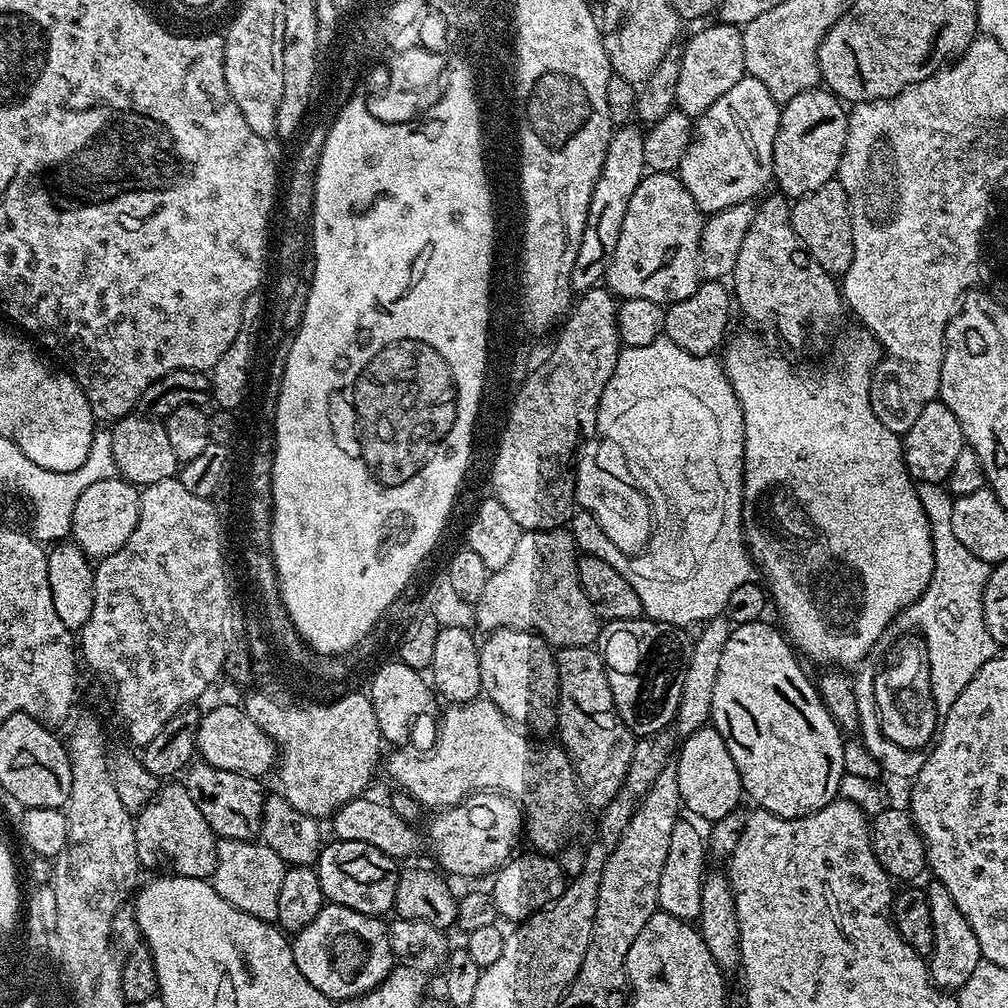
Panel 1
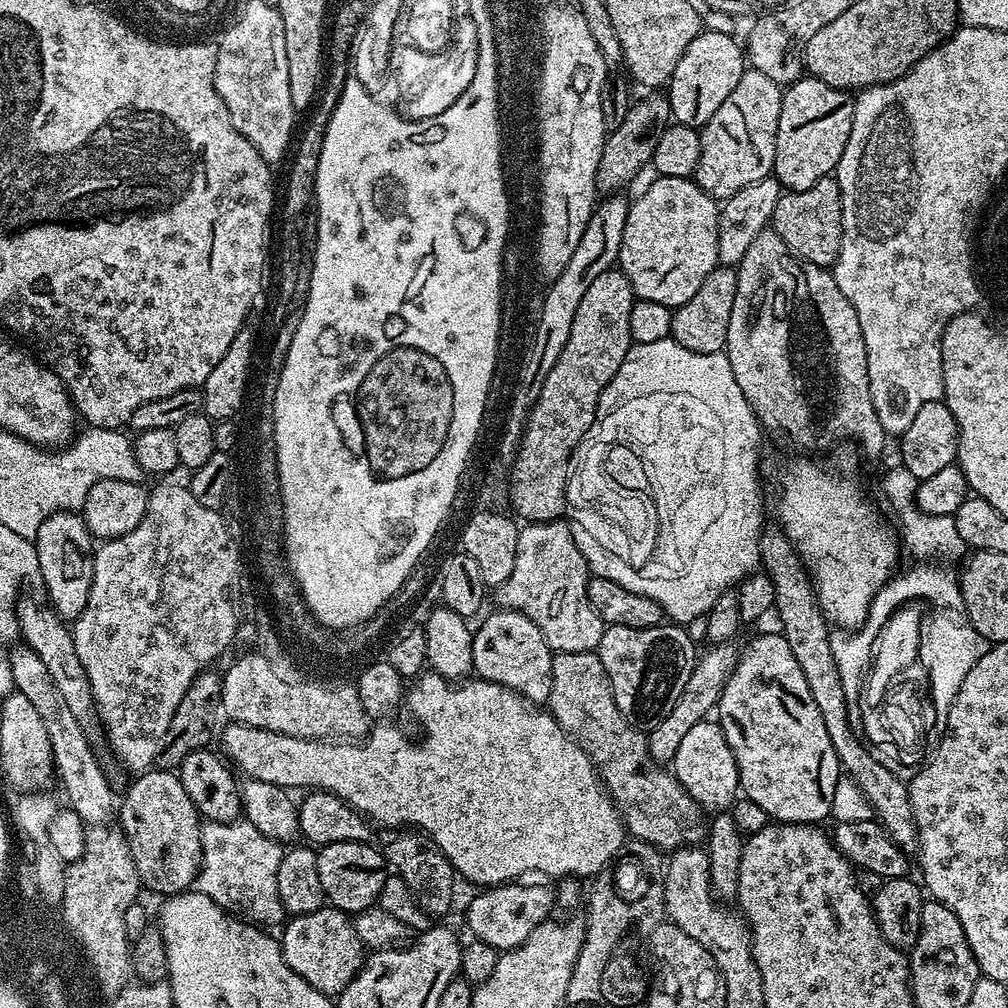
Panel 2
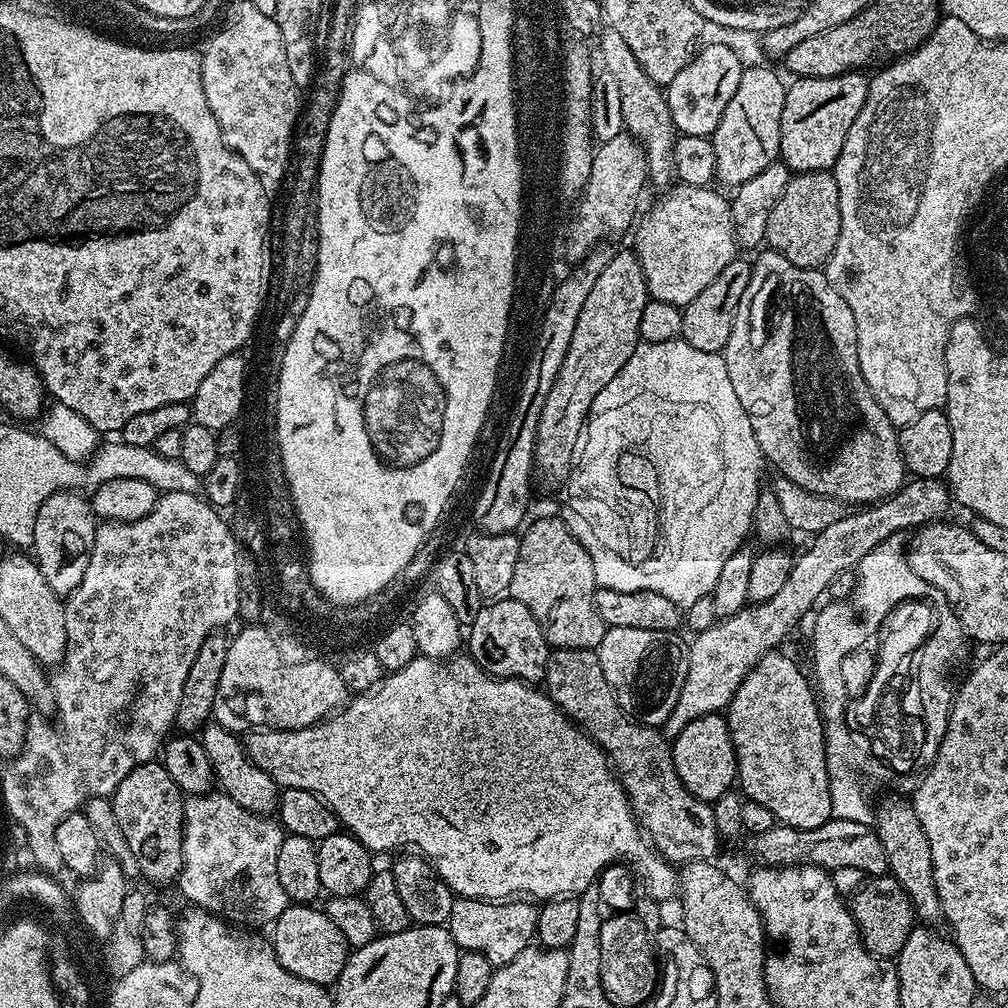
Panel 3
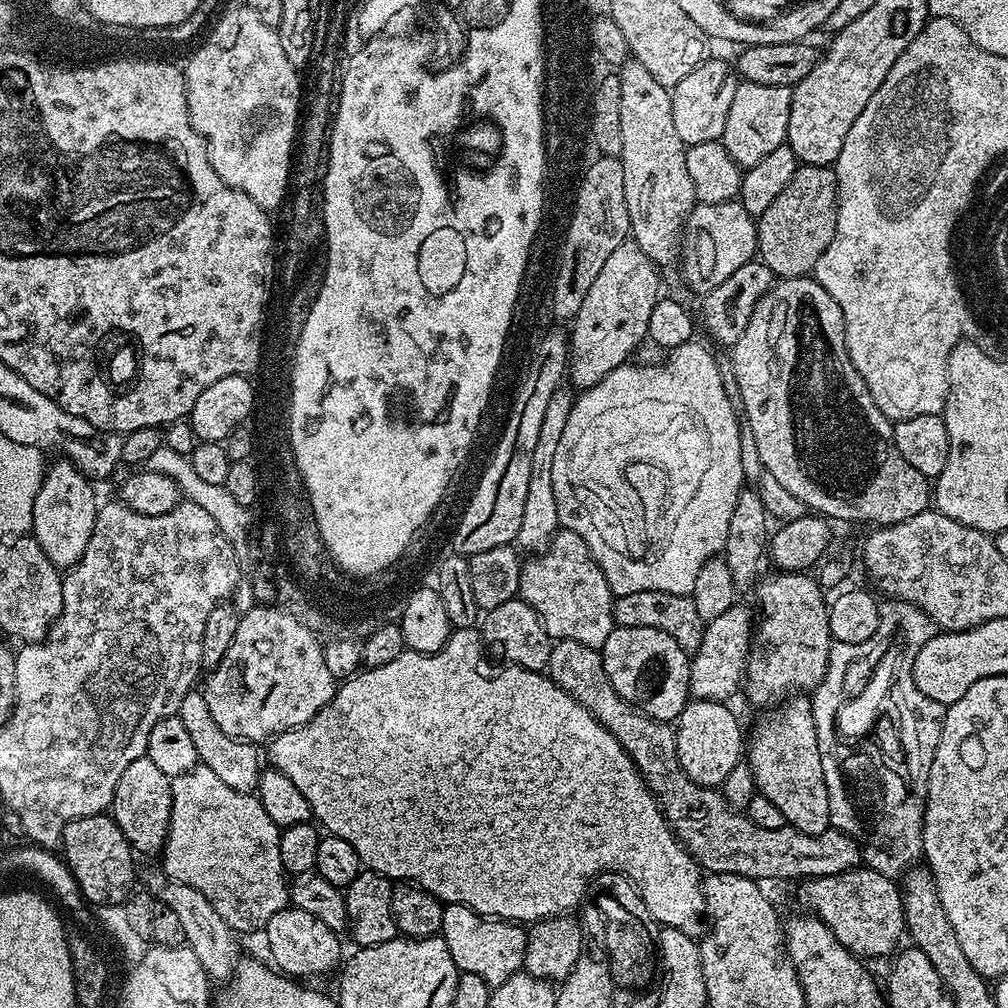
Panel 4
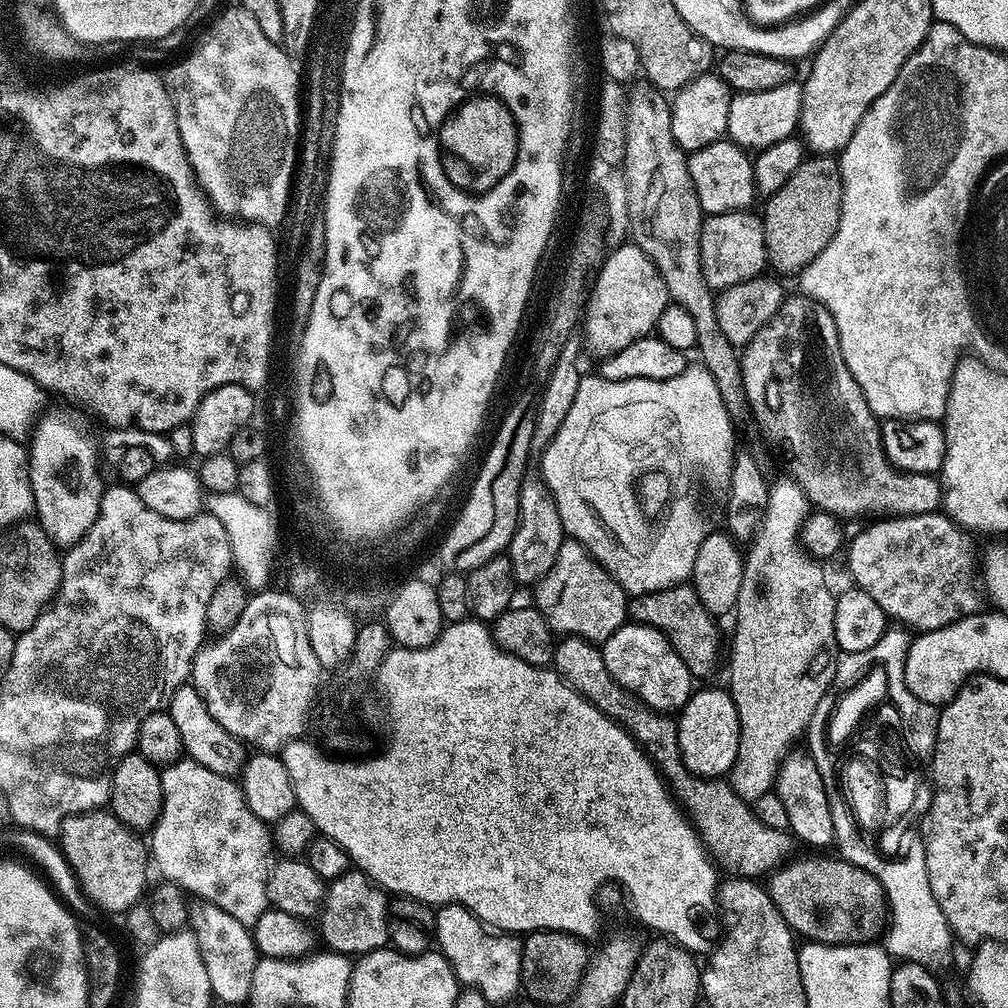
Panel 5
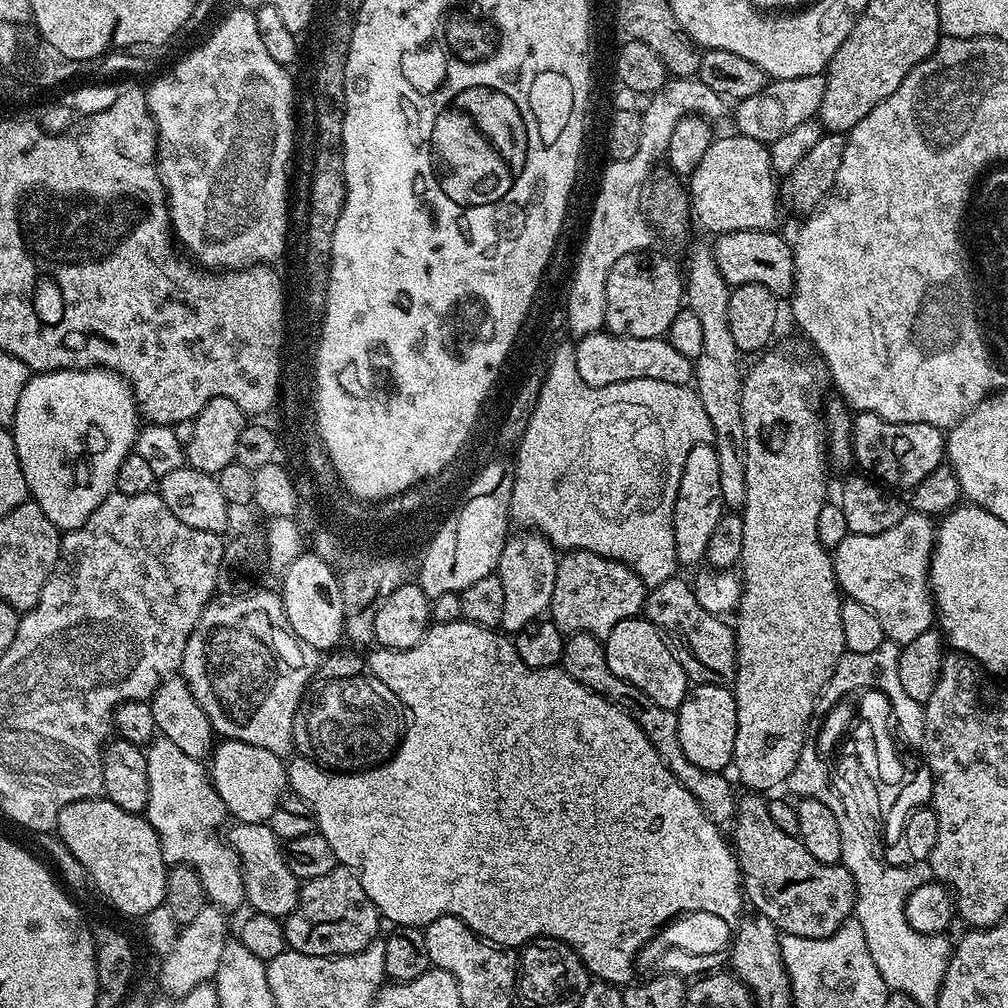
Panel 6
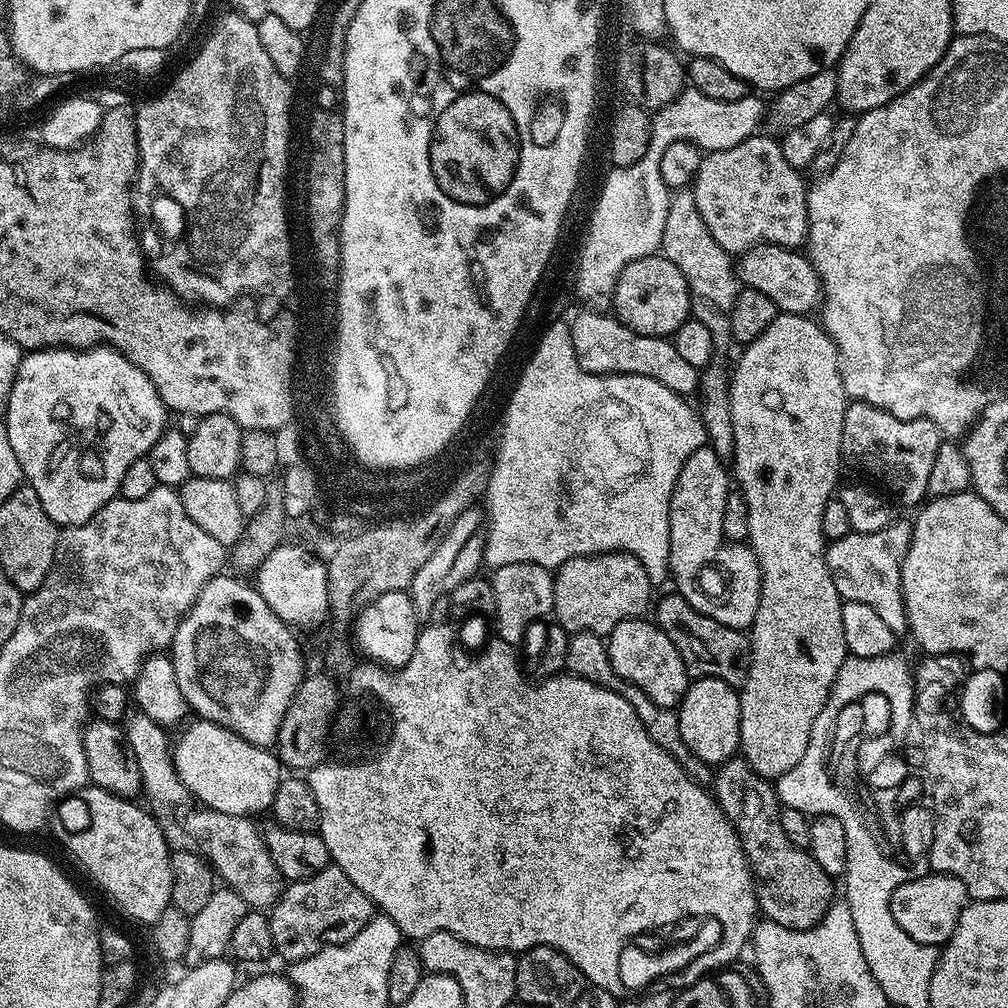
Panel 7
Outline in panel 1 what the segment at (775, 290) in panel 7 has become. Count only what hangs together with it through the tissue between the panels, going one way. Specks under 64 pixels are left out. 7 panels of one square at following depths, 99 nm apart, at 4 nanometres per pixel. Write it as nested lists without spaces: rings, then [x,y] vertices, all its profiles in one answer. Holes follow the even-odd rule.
[[[649,171],[626,206],[622,234],[618,234],[618,246],[608,263],[608,291],[617,298],[647,298],[661,306],[690,298],[702,280],[700,239],[705,219],[676,172]]]

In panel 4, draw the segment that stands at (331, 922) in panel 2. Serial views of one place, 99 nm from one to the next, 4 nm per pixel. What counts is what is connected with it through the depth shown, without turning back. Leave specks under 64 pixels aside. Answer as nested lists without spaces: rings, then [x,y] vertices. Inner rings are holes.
[[[291,906],[278,910],[278,914],[274,914],[274,918],[270,918],[270,922],[264,925],[262,936],[268,939],[268,952],[273,960],[271,963],[289,978],[320,976],[341,963],[341,937],[333,928],[326,926],[326,922],[318,922],[314,914],[306,914],[306,910]]]

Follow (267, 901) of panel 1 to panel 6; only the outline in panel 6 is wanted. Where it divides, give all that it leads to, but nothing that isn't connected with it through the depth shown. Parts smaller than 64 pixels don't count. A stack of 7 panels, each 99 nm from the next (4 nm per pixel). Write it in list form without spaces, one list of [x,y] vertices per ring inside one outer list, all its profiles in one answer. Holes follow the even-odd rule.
[[[161,735],[147,745],[144,757],[146,778],[150,782],[146,819],[158,834],[164,863],[169,866],[185,864],[193,868],[198,878],[202,878],[205,897],[215,907],[229,910],[243,905],[244,879],[240,859],[222,839],[221,833],[220,836],[216,833],[220,827],[225,827],[224,820],[229,819],[229,814],[214,790],[205,765],[190,758],[190,754],[182,754],[170,738]]]

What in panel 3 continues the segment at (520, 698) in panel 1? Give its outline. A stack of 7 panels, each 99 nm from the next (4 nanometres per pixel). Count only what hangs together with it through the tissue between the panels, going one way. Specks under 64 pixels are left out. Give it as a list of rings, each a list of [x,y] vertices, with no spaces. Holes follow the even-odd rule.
[[[496,598],[485,603],[480,609],[478,618],[466,632],[466,652],[473,662],[484,669],[489,676],[499,676],[502,680],[522,680],[526,684],[539,685],[546,674],[550,645],[547,638],[542,634],[534,614],[522,606],[522,602],[511,598]]]

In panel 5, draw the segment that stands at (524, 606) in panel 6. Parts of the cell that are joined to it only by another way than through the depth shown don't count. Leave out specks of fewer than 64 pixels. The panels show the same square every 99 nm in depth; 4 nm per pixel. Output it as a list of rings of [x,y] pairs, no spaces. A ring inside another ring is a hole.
[[[525,479],[520,488],[519,514],[519,522],[506,549],[506,555],[511,562],[517,583],[522,586],[530,583],[533,585],[553,568],[558,550],[565,542],[566,533],[561,526],[561,516],[557,512],[556,503],[548,495],[543,483],[537,479]]]

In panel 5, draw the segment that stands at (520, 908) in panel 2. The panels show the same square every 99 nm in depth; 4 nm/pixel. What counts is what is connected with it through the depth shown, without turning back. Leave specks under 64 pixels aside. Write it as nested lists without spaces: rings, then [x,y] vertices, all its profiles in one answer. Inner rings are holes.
[[[441,904],[435,909],[436,927],[434,944],[441,956],[445,956],[448,965],[454,970],[457,981],[465,989],[482,994],[489,1005],[504,1004],[515,992],[521,991],[520,971],[522,970],[522,940],[516,934],[501,934],[489,930],[475,914],[460,904]]]

